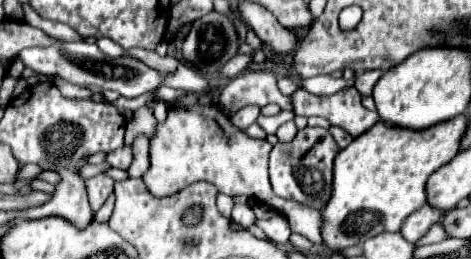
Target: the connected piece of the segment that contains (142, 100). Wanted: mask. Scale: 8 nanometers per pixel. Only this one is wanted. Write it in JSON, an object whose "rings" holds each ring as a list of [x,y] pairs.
{"rings":[[[158,88],[133,99],[127,99],[120,96],[116,101],[112,103],[112,105],[117,108],[122,107],[126,110],[135,112],[135,110],[138,110],[139,108],[144,106],[148,101],[154,100],[157,90]]]}

